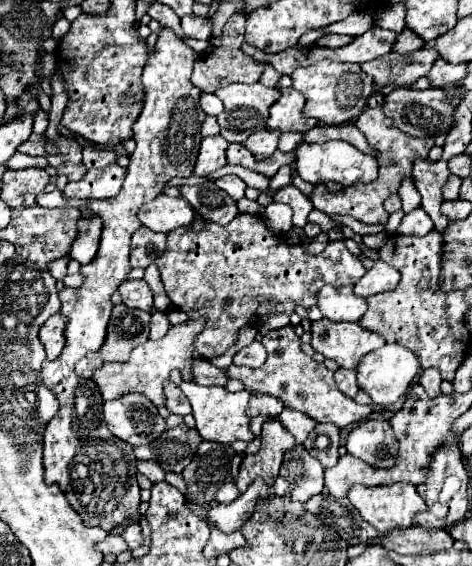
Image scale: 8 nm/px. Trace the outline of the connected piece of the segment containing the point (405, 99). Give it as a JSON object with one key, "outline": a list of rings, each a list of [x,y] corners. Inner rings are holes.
{"outline":[[[399,87],[385,97],[383,109],[385,109],[385,115],[391,117],[401,131],[413,137],[437,137],[437,135],[449,133],[449,129],[455,125],[455,115],[453,115],[455,107],[445,97],[445,91],[437,87],[431,87],[425,91]]]}

